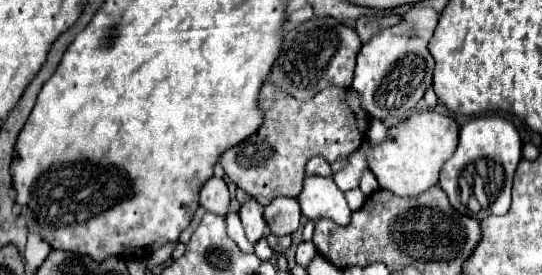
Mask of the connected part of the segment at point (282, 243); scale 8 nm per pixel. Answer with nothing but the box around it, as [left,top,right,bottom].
[267,234,291,254]

